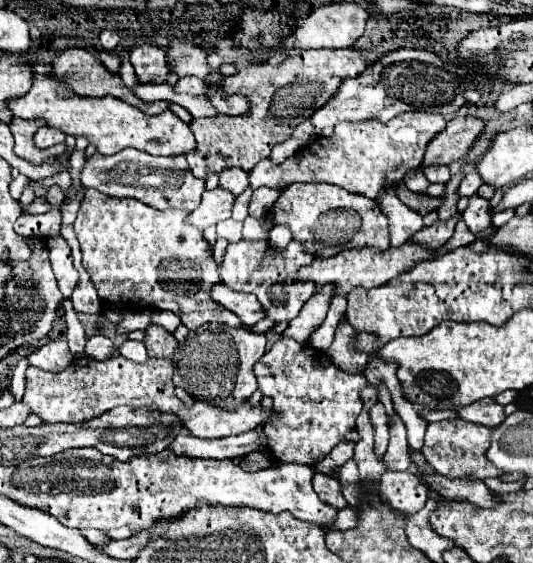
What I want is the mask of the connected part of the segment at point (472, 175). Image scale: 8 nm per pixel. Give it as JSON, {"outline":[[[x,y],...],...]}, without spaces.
{"outline":[[[467,166],[467,174],[459,186],[459,196],[471,196],[479,190],[479,186],[483,184],[483,178],[477,174],[475,166]]]}

